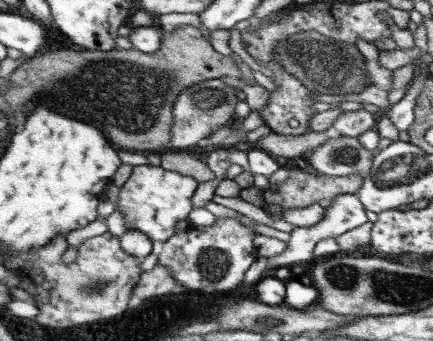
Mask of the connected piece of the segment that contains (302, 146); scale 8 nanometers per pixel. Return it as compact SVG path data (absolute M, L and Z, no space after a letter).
M333 128L323 131L307 131L302 135L278 135L263 133L250 147L267 151L271 155L292 158L304 156L319 145L326 143L330 138L337 138L339 133Z

